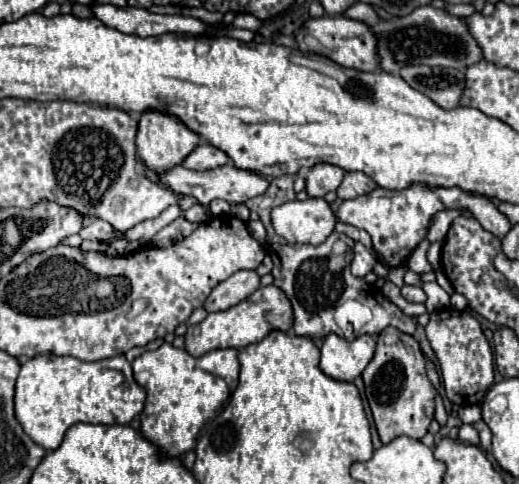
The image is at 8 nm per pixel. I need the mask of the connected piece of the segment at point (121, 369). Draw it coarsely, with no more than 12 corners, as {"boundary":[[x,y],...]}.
{"boundary":[[36,355],[16,379],[24,433],[128,425],[146,391],[124,355]]}

